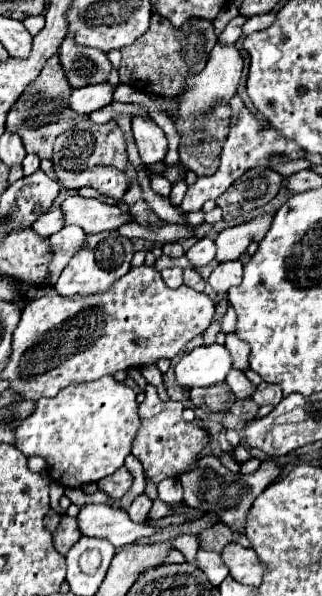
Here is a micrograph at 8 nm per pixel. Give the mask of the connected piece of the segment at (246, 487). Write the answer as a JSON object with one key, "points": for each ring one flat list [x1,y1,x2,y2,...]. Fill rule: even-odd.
{"points":[[206,455,204,459,198,459,196,467,180,475,180,483,184,487,184,501,190,507,196,509,202,507,202,511,214,511,222,523,232,527,232,531,244,533,246,511,250,509,252,501,278,477,278,473,280,467,274,461,262,461,258,471,254,471,254,475,240,475,226,469,216,455]]}

